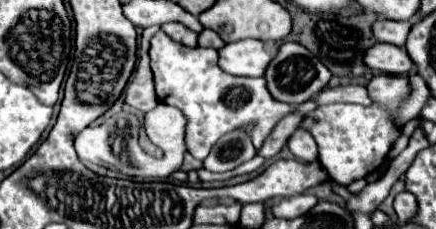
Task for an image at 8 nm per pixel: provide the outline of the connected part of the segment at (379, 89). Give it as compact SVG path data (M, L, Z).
M375 75L373 83L367 85L371 105L321 105L313 113L305 115L299 127L309 131L319 147L319 163L339 185L351 185L375 173L387 159L393 143L401 137L401 125L393 119L399 105L409 97L411 83L405 75Z

